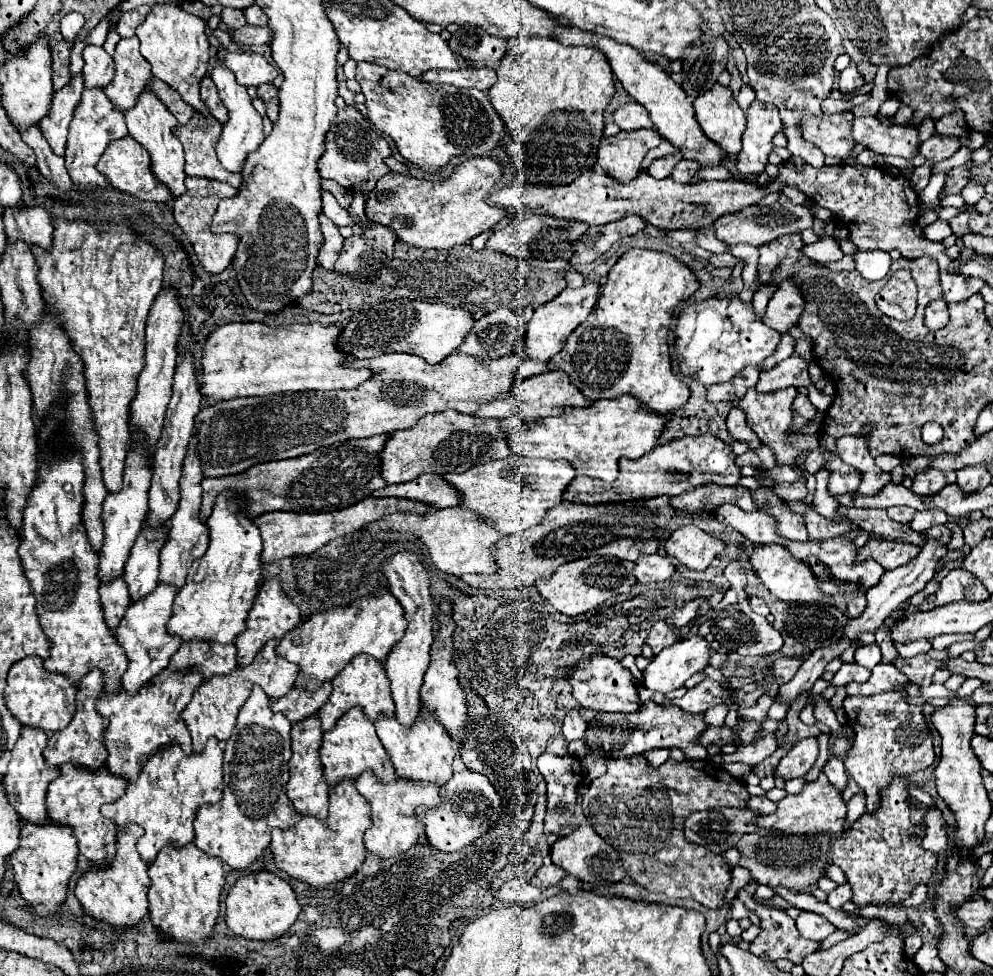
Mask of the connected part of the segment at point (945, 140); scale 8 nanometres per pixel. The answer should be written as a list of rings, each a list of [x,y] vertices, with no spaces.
[[[935,134],[935,136],[931,136],[929,140],[925,140],[921,144],[919,154],[923,154],[927,160],[941,162],[945,158],[951,158],[959,148],[961,148],[961,142],[957,138],[949,138],[949,136]]]

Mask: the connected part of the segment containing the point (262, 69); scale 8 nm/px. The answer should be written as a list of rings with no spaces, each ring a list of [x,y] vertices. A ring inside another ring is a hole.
[[[227,52],[223,62],[235,74],[241,86],[261,86],[271,82],[279,74],[279,70],[269,64],[261,54]]]

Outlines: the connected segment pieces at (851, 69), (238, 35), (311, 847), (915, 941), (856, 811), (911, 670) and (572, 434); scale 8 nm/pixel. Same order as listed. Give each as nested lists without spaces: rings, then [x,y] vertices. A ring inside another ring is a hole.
[[[849,64],[841,74],[839,74],[839,92],[849,94],[853,90],[859,90],[863,86],[863,76],[857,72],[855,64]]]
[[[245,24],[243,28],[231,32],[231,40],[237,42],[237,44],[245,44],[245,46],[267,44],[271,40],[271,30],[267,26],[263,26],[263,28],[251,28],[249,24]]]
[[[339,784],[339,788],[329,792],[327,820],[311,820],[303,816],[293,828],[277,828],[271,832],[271,852],[275,866],[289,878],[305,882],[313,888],[325,888],[329,884],[341,882],[353,876],[365,860],[367,850],[363,848],[363,834],[367,828],[371,828],[367,802],[363,796],[359,796],[353,784]]]
[[[910,935],[904,940],[904,943],[906,956],[913,959],[914,955],[922,946],[922,939],[920,935]]]
[[[855,794],[849,804],[847,804],[847,820],[845,820],[845,830],[849,830],[853,826],[855,820],[859,820],[865,812],[865,794]]]
[[[917,654],[913,658],[903,658],[903,656],[897,656],[893,660],[893,664],[913,682],[917,684],[919,688],[921,686],[929,686],[931,684],[931,678],[933,678],[933,672],[937,668],[943,668],[943,662],[937,662],[933,660],[929,654]]]
[[[621,396],[613,400],[599,400],[587,408],[567,408],[559,416],[547,416],[547,418],[533,418],[523,420],[518,415],[513,415],[501,420],[501,430],[507,434],[507,444],[511,446],[511,452],[515,456],[527,456],[527,458],[547,458],[547,460],[567,460],[577,474],[585,474],[591,478],[599,478],[603,482],[613,482],[619,476],[619,464],[617,460],[621,456],[625,458],[641,458],[643,454],[651,452],[651,448],[657,446],[657,440],[661,432],[665,430],[669,416],[659,416],[653,412],[647,412],[639,400],[633,396]]]

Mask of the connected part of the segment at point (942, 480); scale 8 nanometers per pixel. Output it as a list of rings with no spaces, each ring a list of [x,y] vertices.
[[[919,472],[911,490],[919,496],[931,496],[955,482],[955,472]]]

